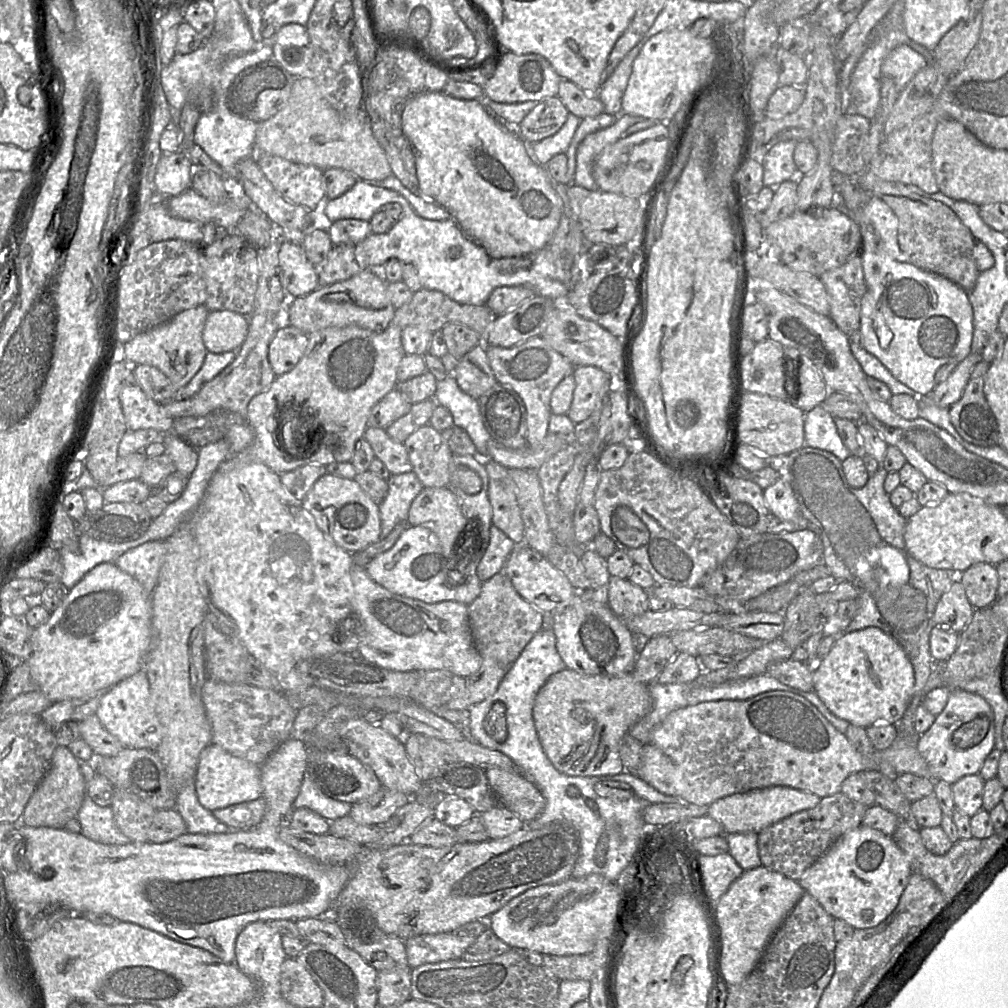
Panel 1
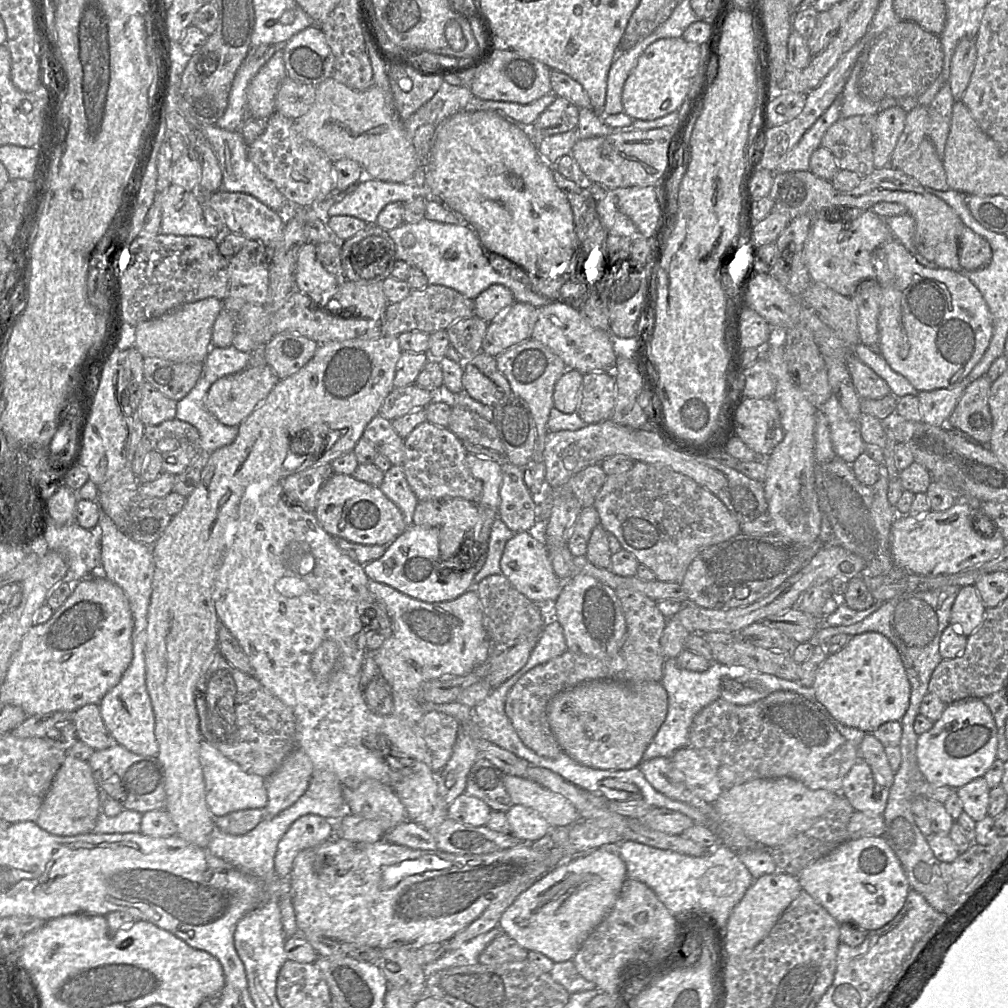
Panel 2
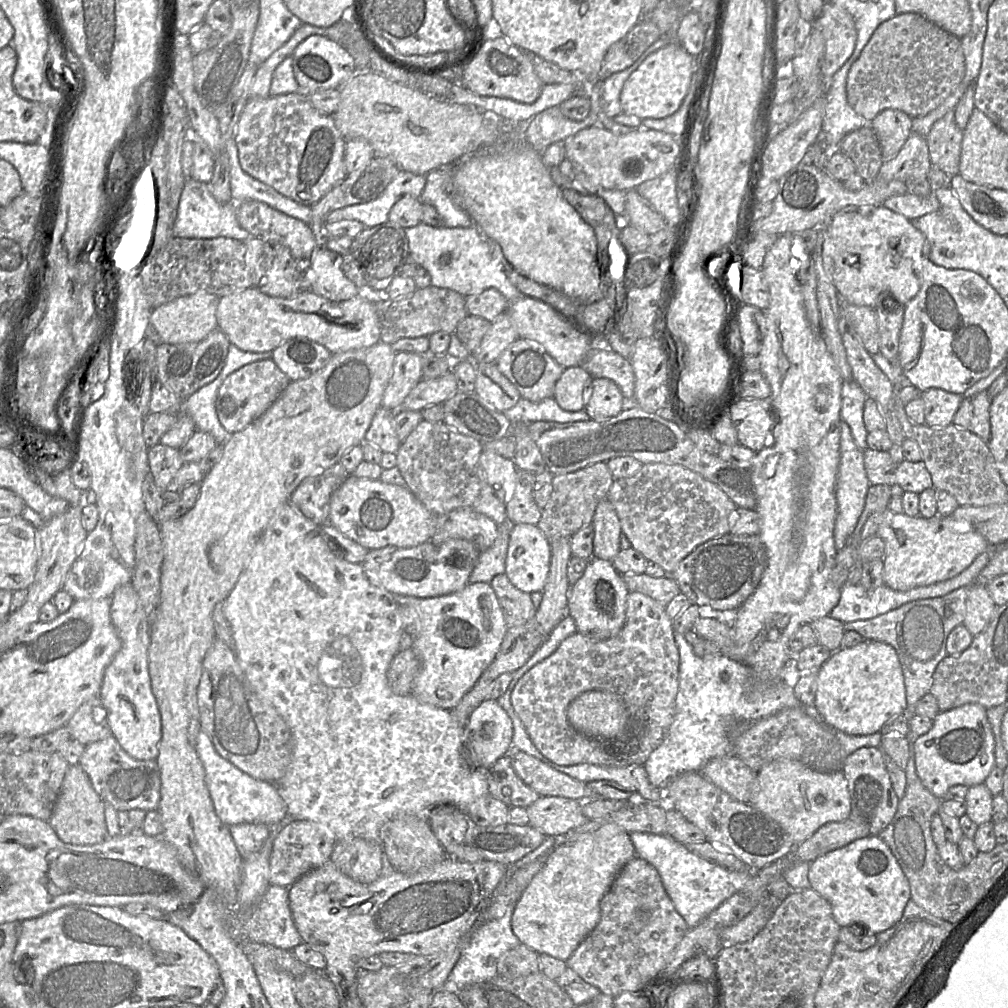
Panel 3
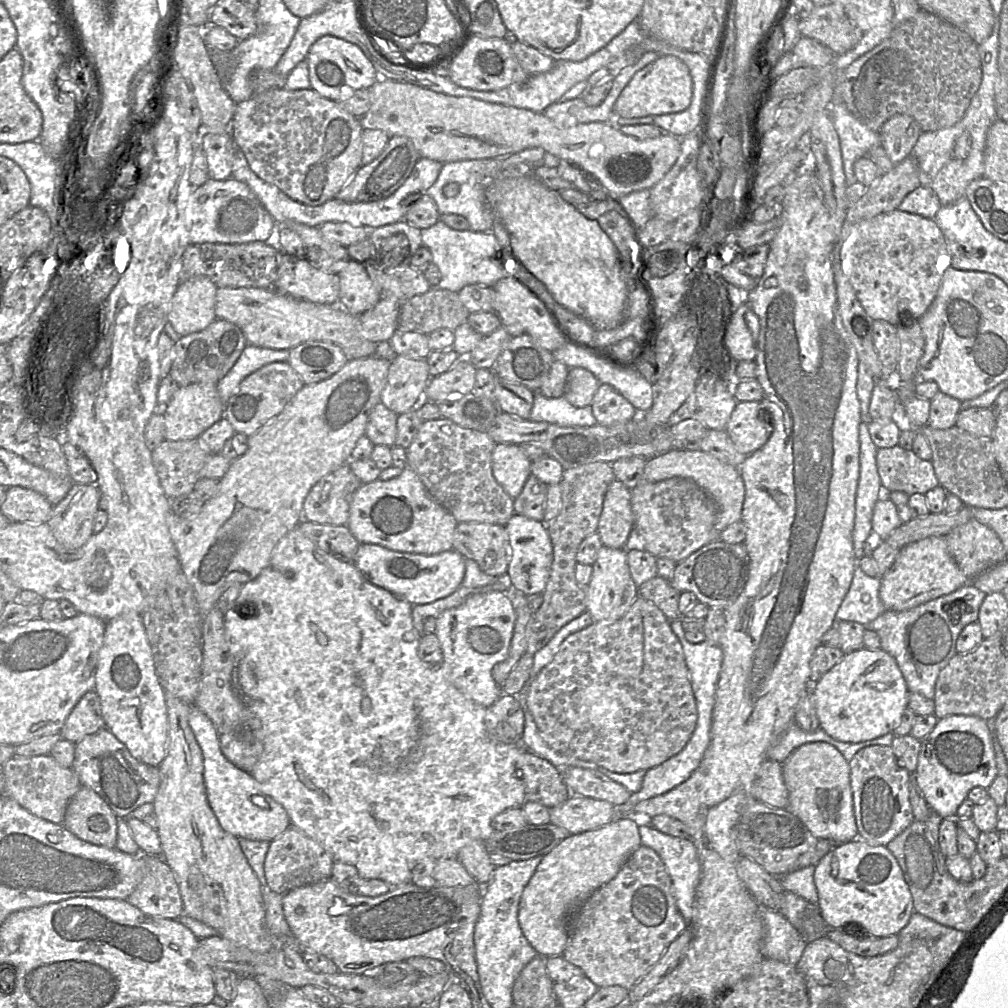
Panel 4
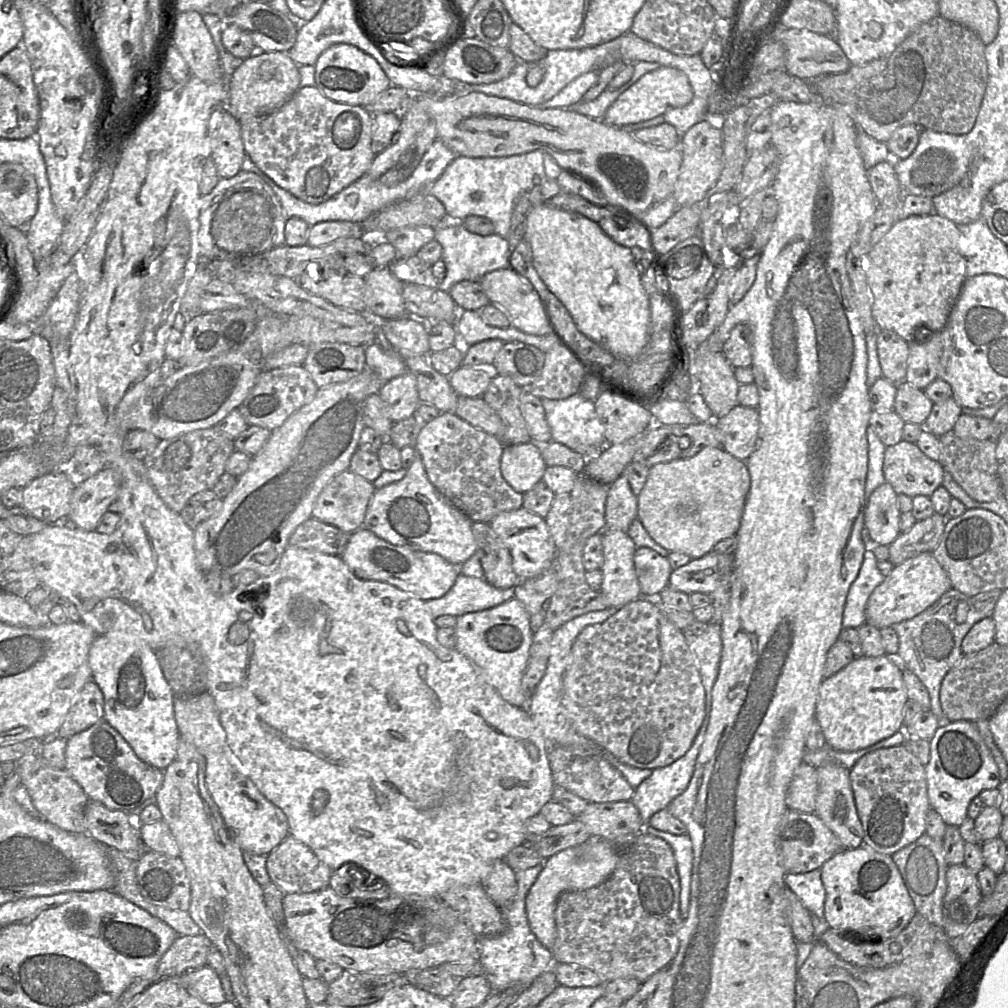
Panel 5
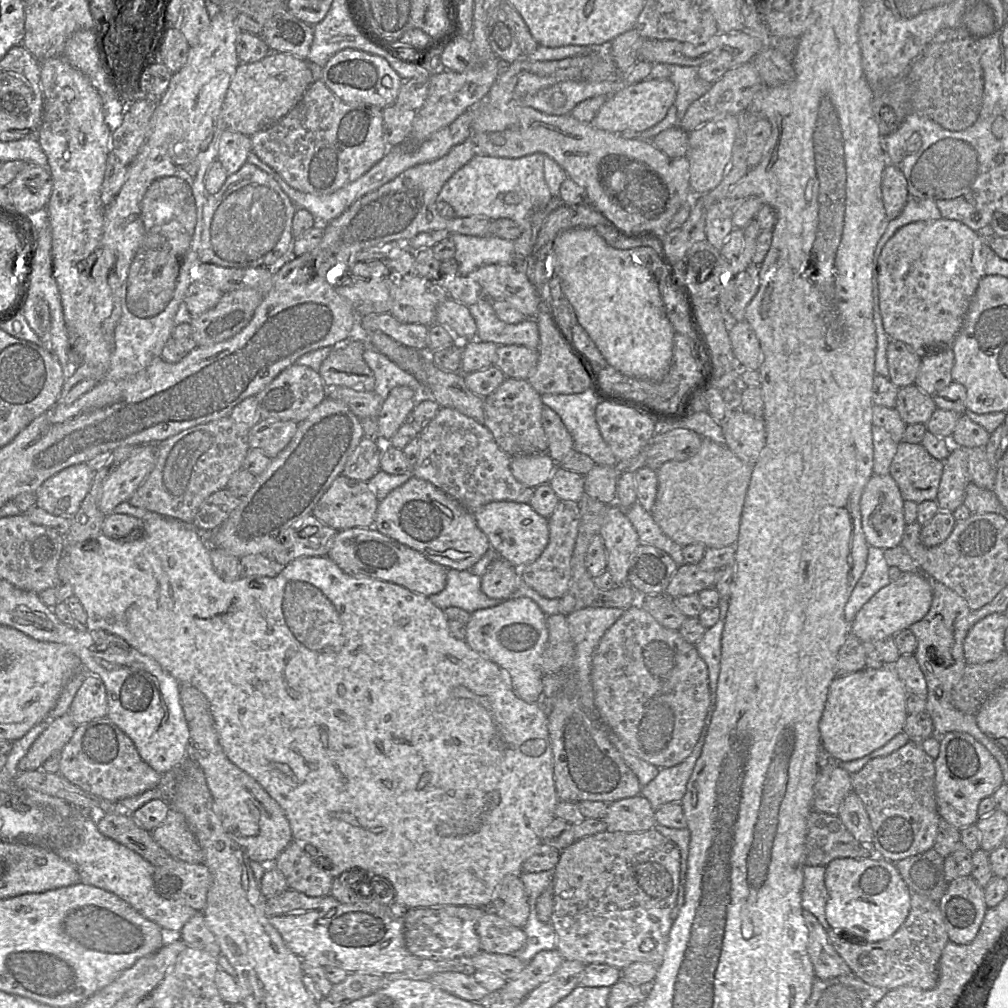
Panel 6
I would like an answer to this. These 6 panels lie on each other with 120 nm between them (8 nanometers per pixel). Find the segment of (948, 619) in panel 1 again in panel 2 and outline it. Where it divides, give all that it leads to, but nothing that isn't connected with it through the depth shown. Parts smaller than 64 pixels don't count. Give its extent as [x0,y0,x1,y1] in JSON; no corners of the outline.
[950,585,986,637]

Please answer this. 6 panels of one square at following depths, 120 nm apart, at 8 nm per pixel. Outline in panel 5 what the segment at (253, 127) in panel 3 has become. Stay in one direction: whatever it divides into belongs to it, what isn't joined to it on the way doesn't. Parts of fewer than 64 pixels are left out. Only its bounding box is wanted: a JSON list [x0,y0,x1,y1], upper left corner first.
[240,86,376,204]

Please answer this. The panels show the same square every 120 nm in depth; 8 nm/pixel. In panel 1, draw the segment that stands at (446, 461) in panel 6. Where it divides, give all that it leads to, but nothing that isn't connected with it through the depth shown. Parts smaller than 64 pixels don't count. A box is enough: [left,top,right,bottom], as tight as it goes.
[403,424,454,488]

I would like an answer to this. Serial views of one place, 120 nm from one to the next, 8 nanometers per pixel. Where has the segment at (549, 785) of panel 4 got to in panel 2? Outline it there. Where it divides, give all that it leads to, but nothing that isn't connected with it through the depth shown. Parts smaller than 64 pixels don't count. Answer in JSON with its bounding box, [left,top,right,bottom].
[465,759,513,812]

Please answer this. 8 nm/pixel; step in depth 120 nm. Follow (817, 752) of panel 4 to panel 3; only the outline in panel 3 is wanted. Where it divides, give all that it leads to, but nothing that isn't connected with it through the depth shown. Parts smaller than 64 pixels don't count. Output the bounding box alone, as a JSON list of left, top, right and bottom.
[748,759,851,846]

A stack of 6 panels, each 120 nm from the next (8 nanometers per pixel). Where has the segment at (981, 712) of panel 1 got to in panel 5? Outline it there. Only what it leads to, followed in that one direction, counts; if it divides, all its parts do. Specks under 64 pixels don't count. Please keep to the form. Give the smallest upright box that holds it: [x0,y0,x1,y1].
[925,721,1001,826]

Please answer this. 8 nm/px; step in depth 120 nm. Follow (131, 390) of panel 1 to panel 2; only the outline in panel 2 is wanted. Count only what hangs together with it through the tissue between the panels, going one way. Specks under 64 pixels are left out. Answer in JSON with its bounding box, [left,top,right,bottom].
[139,379,177,426]

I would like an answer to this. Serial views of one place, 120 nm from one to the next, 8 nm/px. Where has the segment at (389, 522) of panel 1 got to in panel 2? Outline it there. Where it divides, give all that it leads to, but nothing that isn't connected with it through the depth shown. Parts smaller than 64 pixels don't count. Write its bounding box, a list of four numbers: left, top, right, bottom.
[379,465,418,525]

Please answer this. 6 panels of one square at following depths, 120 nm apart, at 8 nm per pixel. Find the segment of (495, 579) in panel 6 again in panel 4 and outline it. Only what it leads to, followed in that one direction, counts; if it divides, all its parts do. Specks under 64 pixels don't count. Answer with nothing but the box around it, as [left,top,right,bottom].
[453,522,510,577]

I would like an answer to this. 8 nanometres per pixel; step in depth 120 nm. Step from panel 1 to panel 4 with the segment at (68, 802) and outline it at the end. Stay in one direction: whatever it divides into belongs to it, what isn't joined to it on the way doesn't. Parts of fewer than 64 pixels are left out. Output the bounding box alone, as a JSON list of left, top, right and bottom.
[63,787,119,849]

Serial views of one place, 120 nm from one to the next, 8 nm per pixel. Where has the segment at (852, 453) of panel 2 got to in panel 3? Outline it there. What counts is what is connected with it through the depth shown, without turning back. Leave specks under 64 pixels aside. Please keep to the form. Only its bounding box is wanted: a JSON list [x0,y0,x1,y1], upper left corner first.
[841,378,868,451]

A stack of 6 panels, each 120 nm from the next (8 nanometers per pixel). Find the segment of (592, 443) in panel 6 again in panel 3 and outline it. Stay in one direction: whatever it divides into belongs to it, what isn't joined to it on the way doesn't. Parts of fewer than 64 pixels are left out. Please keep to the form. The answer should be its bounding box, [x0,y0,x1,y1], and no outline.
[502,397,590,423]

